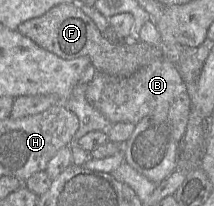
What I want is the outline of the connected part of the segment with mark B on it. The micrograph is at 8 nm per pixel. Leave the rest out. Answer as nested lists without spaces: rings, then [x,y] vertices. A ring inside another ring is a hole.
[[[162,57],[141,68],[129,77],[120,78],[96,72],[86,89],[87,101],[111,123],[137,124],[142,118],[158,113],[167,113],[173,128],[173,137],[181,143],[191,113],[191,99],[187,84],[175,64]]]

